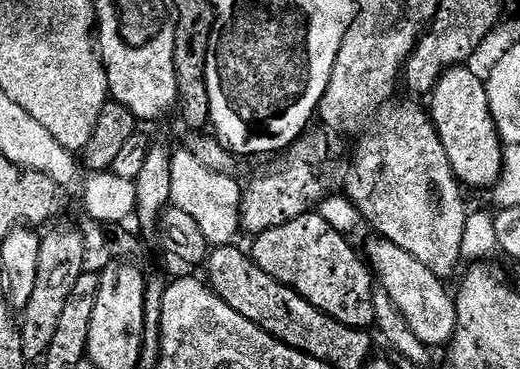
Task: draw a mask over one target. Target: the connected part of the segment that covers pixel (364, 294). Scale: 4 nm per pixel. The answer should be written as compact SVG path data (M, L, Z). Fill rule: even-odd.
M310 212L291 220L282 226L276 226L265 230L262 234L252 239L253 250L251 257L254 262L267 272L267 276L289 286L299 296L306 298L315 308L319 308L327 316L339 320L348 326L358 328L369 328L375 323L375 304L373 296L375 293L375 278L367 265L366 259L360 253L353 251L350 239L331 228L323 218L316 212Z

